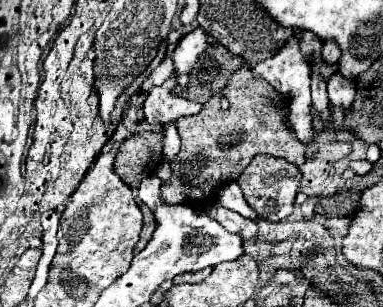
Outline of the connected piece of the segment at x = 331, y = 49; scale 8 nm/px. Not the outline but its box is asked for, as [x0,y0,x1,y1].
[322,39,340,65]

